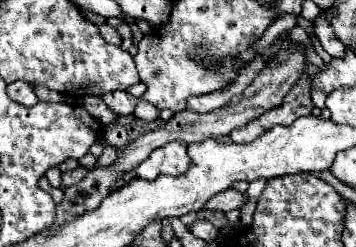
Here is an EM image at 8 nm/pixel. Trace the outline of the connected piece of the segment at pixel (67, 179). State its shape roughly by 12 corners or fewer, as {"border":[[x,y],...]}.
{"border":[[86,167],[62,173],[62,189],[80,183],[88,173]]}

